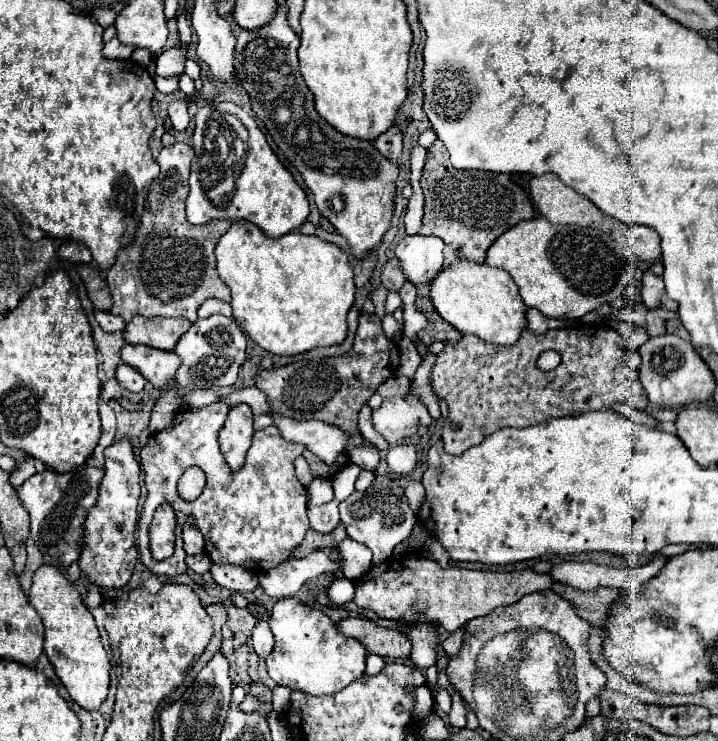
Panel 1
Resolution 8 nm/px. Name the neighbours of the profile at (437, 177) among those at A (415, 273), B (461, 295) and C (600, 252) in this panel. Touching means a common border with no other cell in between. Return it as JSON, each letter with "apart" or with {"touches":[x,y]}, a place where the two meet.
{"A":{"touches":[443,242]},"B":{"touches":[462,260]},"C":{"touches":[504,232]}}

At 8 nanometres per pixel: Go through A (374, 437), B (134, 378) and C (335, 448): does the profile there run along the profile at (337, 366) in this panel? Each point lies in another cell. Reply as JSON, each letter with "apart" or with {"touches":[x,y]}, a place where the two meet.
{"A":{"touches":[357,418]},"B":"apart","C":{"touches":[315,419]}}

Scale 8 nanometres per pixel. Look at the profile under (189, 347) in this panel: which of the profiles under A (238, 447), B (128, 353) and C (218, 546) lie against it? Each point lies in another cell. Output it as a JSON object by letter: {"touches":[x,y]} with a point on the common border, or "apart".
{"A":"apart","B":{"touches":[175,371]},"C":{"touches":[170,424]}}

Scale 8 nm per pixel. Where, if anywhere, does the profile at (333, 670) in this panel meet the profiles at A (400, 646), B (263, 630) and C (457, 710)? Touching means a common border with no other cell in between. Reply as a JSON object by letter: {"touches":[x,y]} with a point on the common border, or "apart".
{"A":{"touches":[352,637]},"B":{"touches":[273,639]},"C":"apart"}

